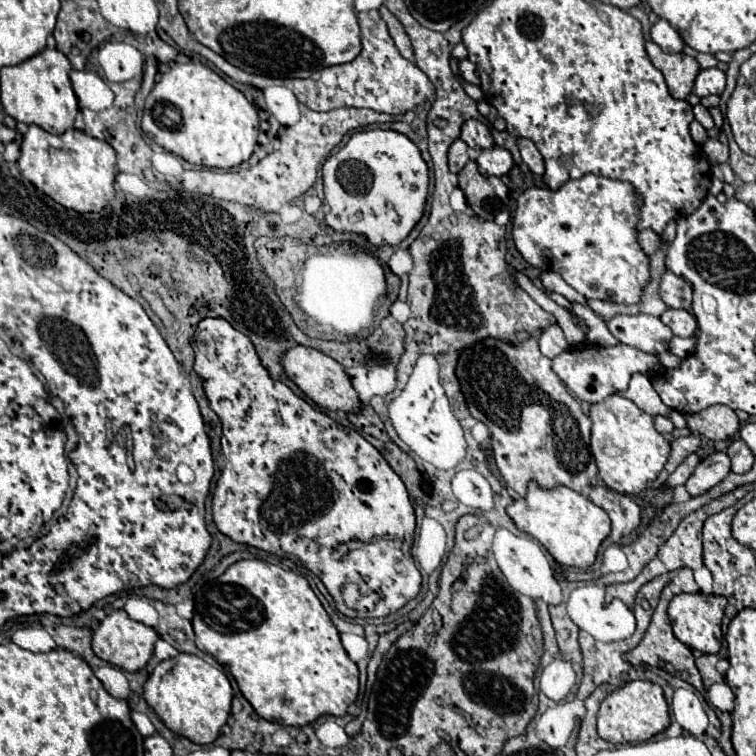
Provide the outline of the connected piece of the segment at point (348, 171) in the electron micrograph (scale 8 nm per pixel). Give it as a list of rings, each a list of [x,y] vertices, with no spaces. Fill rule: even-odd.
[[[372,129],[354,133],[338,153],[328,157],[322,175],[326,203],[332,209],[326,223],[336,231],[366,235],[378,247],[398,245],[424,215],[428,167],[420,149],[398,131]]]

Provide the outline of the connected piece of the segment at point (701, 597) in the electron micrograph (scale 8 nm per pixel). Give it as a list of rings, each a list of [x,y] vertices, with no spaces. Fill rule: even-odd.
[[[680,593],[668,605],[668,617],[672,621],[674,635],[688,645],[690,649],[698,649],[702,653],[718,653],[722,647],[722,617],[726,609],[726,599],[720,595],[704,595],[704,593]]]

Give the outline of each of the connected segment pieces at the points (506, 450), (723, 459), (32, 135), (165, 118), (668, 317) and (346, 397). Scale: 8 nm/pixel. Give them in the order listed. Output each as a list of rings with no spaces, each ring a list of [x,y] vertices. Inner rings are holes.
[[[534,333],[520,347],[496,339],[476,343],[474,347],[460,353],[456,375],[462,383],[470,413],[490,429],[492,451],[500,475],[520,497],[526,497],[526,485],[530,481],[536,481],[542,489],[570,487],[576,493],[582,493],[584,487],[596,481],[598,467],[590,451],[592,423],[584,415],[580,403],[568,393],[566,385],[562,385],[560,377],[552,371],[552,361],[540,353],[538,333]]]
[[[712,453],[698,463],[694,475],[686,481],[686,489],[692,497],[706,493],[710,487],[718,485],[730,473],[730,457],[728,453]]]
[[[30,125],[28,133],[22,137],[18,169],[24,179],[28,179],[50,199],[78,213],[100,211],[114,199],[114,149],[106,141],[90,137],[78,129],[68,129],[62,135],[50,135],[38,125]]]
[[[176,63],[168,73],[160,77],[160,81],[150,91],[148,99],[144,101],[144,117],[142,117],[142,131],[146,137],[156,141],[166,151],[180,155],[188,163],[212,167],[212,169],[230,169],[248,161],[260,129],[258,109],[230,83],[226,83],[216,71],[212,71],[204,63]]]
[[[668,309],[660,319],[678,337],[692,337],[696,333],[696,329],[698,329],[694,315],[690,311],[686,311],[686,309]]]
[[[296,345],[294,349],[290,349],[284,357],[282,357],[282,365],[286,375],[320,407],[324,409],[332,409],[332,411],[344,411],[344,413],[360,413],[362,409],[362,401],[352,385],[350,375],[346,373],[346,369],[334,361],[332,357],[316,351],[316,349],[308,349],[302,345]]]

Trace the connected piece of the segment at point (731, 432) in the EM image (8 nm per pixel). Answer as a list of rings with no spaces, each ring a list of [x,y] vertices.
[[[712,405],[700,413],[688,417],[688,427],[712,441],[734,437],[740,429],[736,413],[726,405]]]

